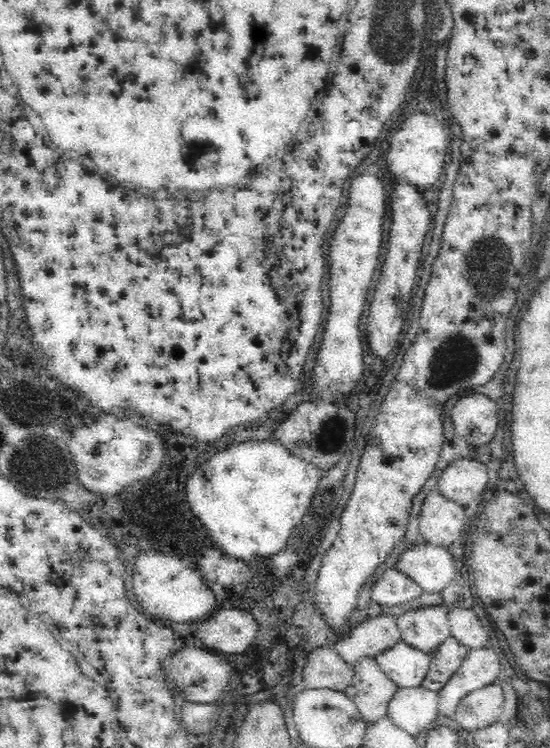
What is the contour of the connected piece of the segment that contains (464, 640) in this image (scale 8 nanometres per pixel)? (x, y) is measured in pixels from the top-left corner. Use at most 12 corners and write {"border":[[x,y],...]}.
{"border":[[450,608],[451,635],[466,648],[488,645],[468,608]]}

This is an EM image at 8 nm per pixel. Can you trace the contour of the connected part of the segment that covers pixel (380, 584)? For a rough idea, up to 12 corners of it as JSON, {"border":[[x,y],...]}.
{"border":[[395,566],[370,588],[382,606],[408,602],[422,587]]}

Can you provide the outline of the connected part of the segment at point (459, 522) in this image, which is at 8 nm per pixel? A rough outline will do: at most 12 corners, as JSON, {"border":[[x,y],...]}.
{"border":[[436,488],[425,494],[419,534],[448,547],[460,538],[465,506]]}

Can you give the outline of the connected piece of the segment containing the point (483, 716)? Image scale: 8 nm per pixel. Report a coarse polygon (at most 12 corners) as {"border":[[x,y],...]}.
{"border":[[492,684],[463,696],[454,715],[474,732],[498,720],[503,687]]}

